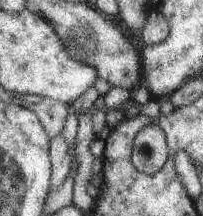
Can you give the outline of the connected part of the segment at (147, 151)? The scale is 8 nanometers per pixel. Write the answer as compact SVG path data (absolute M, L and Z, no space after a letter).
M148 125L135 137L132 160L140 172L154 175L170 158L169 144L163 128Z

